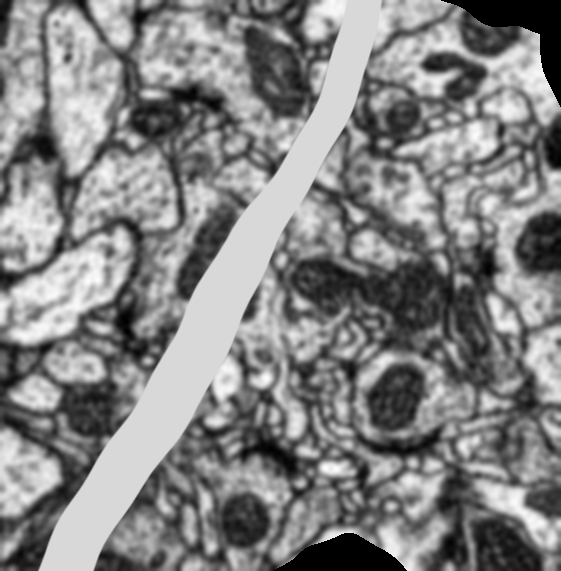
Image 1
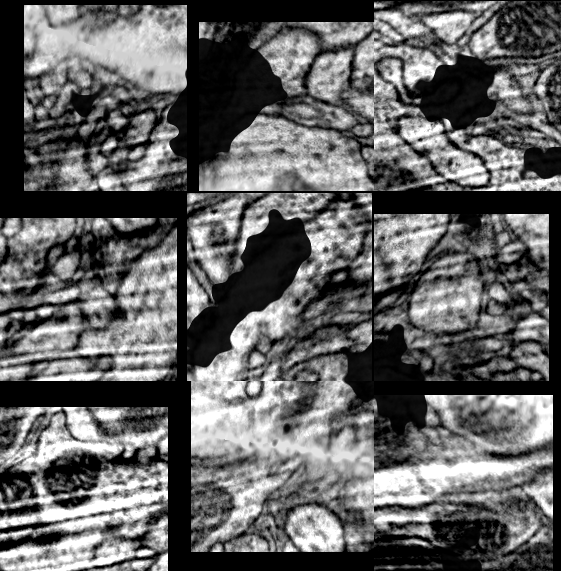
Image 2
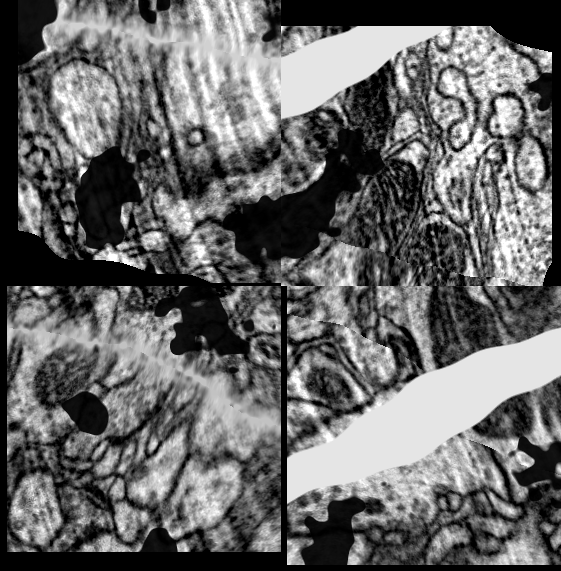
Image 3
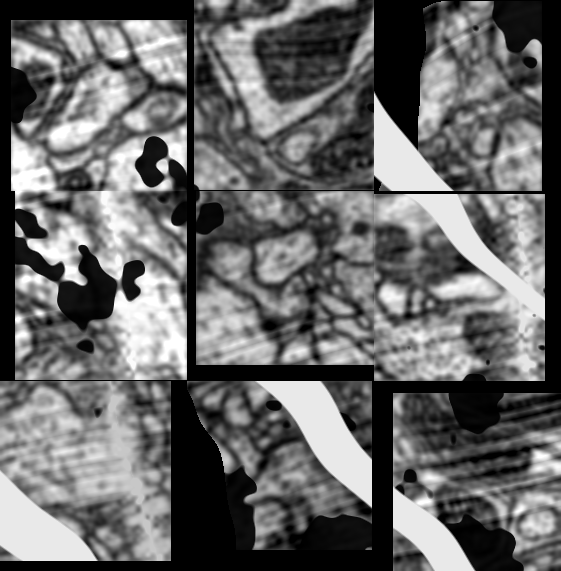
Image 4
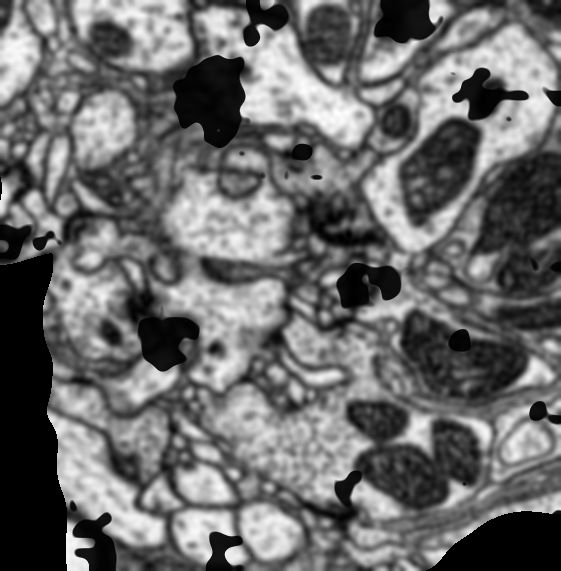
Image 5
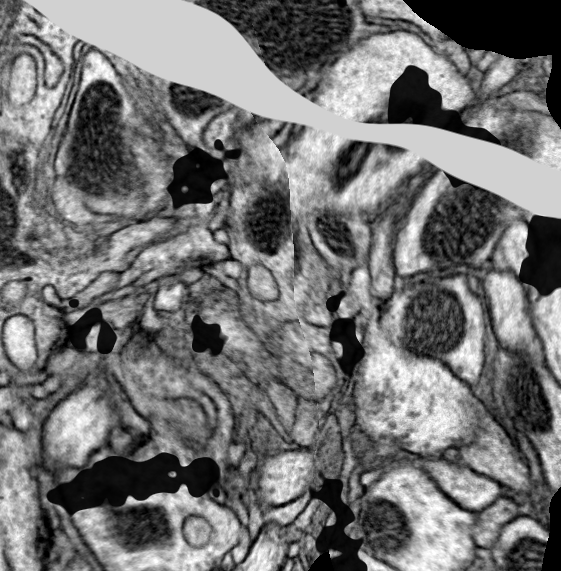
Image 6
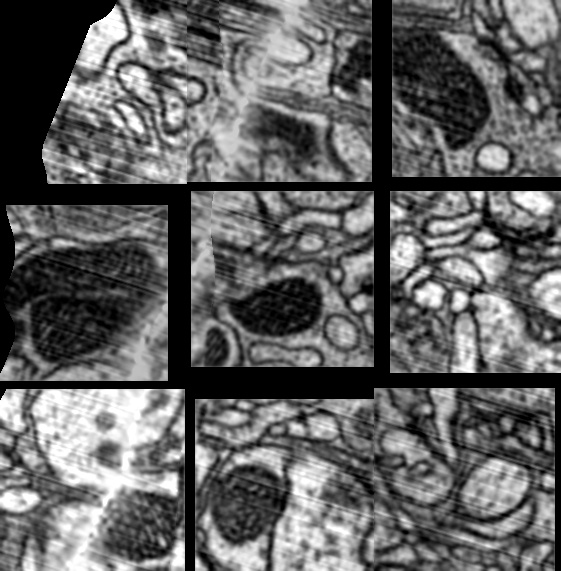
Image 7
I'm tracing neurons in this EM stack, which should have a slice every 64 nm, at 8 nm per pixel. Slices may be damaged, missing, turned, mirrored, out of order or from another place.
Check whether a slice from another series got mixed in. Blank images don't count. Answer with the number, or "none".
1

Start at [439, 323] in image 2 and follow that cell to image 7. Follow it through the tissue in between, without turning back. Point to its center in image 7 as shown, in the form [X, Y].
[500, 482]

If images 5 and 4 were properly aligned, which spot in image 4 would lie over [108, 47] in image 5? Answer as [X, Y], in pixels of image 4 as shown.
[518, 76]

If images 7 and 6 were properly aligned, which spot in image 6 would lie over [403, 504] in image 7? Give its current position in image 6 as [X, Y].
[340, 452]

